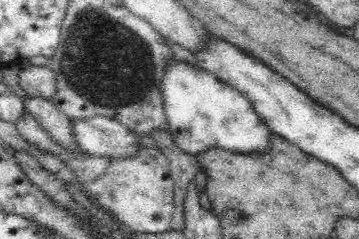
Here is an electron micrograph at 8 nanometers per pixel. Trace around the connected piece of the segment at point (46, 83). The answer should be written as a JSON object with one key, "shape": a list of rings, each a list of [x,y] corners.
{"shape":[[[35,66],[22,70],[19,73],[20,87],[29,97],[41,97],[52,100],[56,93],[55,73],[50,66]]]}

